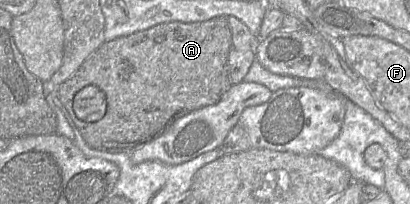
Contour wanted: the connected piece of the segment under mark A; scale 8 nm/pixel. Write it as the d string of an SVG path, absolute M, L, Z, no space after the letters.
M219 16L203 22L168 22L128 36L105 41L93 52L69 79L59 86L60 101L67 110L74 125L79 130L84 141L92 148L105 152L130 152L137 146L153 139L170 124L190 112L219 102L233 85L229 79L228 59L232 49L232 32L228 21L229 16Z

